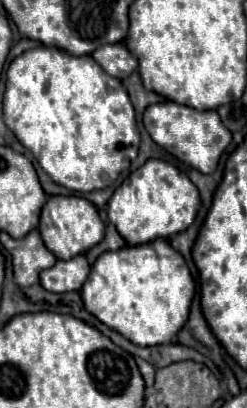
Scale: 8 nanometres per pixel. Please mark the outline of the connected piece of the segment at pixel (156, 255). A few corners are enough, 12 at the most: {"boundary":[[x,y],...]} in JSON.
{"boundary":[[158,239],[102,253],[86,311],[138,347],[176,341],[194,281]]}

